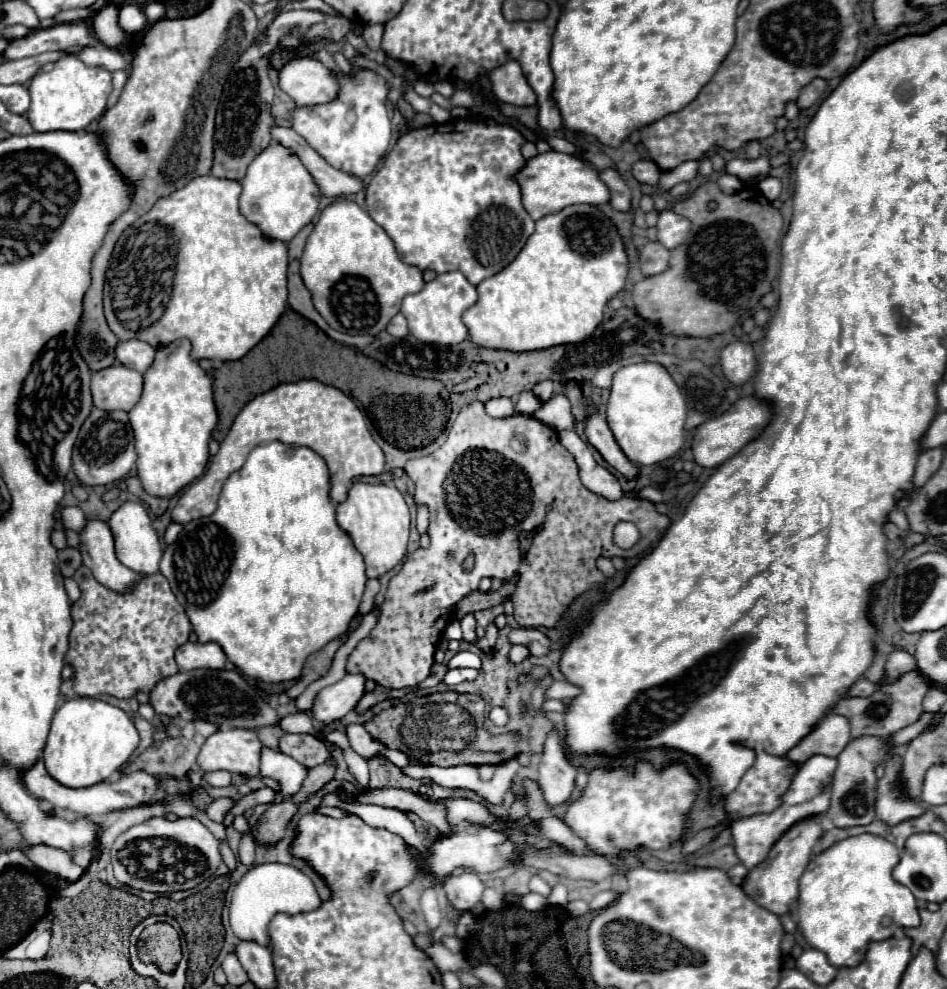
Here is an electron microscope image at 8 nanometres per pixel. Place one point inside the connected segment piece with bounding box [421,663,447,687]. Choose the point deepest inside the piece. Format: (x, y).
(438, 671)

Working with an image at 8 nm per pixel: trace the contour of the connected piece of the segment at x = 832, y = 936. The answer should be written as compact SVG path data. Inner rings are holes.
M871 833L843 839L817 855L799 879L797 921L805 941L823 951L835 967L859 965L871 941L895 935L897 927L917 927L919 913L913 893L891 877L899 849Z

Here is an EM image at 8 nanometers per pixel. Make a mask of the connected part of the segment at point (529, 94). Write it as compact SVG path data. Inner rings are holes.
M507 61L503 67L489 73L493 83L493 93L499 101L511 105L535 105L535 93L527 85L521 65L517 61Z

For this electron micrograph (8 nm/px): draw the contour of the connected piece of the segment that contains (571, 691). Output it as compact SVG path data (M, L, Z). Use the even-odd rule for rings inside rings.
M561 679L561 681L555 681L549 689L547 689L547 699L573 699L577 695L581 695L581 687Z

